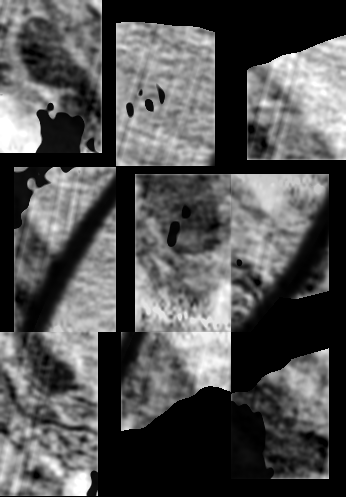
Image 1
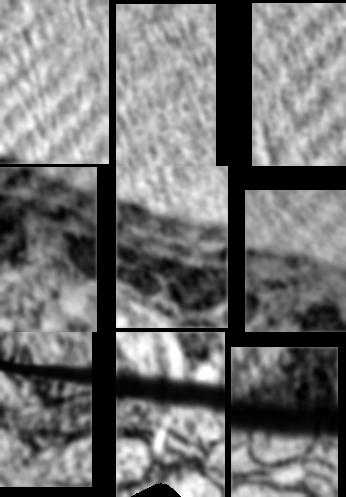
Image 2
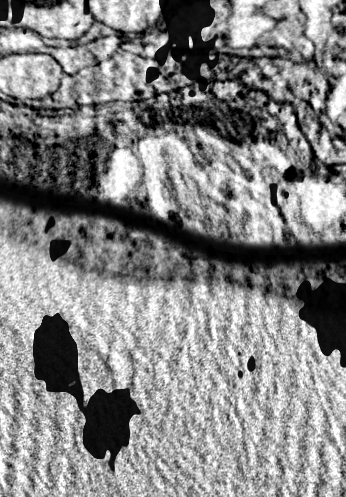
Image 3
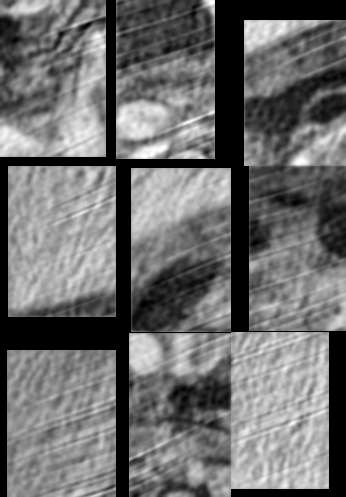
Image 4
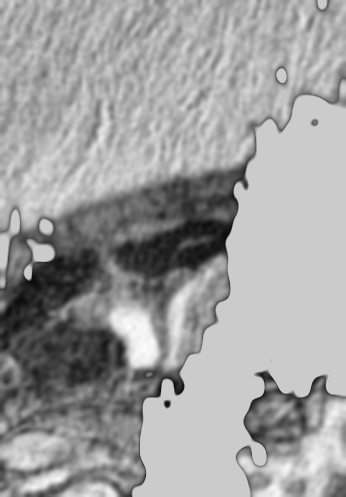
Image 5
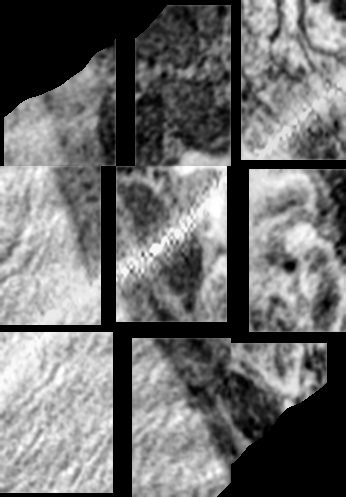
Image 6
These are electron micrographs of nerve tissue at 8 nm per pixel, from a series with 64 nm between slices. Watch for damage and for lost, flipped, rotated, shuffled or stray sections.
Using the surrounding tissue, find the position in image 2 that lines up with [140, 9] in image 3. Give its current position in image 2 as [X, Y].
[181, 487]

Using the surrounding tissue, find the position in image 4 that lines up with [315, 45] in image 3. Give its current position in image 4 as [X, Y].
[77, 105]

